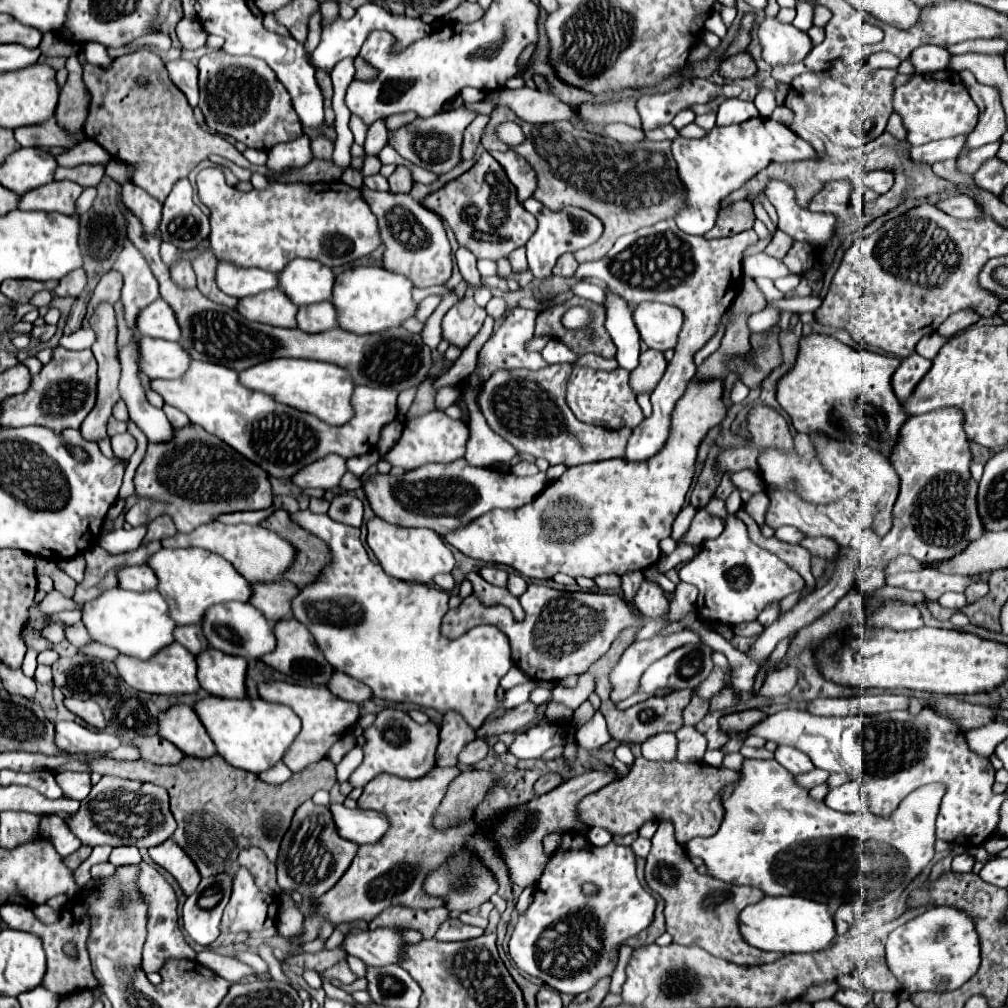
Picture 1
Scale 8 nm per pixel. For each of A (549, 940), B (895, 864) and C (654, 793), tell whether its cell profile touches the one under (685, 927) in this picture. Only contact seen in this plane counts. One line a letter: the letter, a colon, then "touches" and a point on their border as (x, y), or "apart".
A: touches (650, 890)
B: touches (737, 884)
C: touches (673, 831)

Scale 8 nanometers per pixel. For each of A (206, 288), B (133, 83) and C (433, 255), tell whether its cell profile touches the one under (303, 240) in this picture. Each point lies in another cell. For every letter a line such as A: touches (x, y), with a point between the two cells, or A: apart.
A: touches (214, 255)
B: touches (292, 182)
C: touches (374, 214)

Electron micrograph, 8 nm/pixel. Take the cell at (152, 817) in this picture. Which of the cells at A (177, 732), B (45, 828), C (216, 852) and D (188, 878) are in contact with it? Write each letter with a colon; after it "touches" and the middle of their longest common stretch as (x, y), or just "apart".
A: apart
B: touches (73, 833)
C: touches (152, 784)
D: touches (160, 843)

